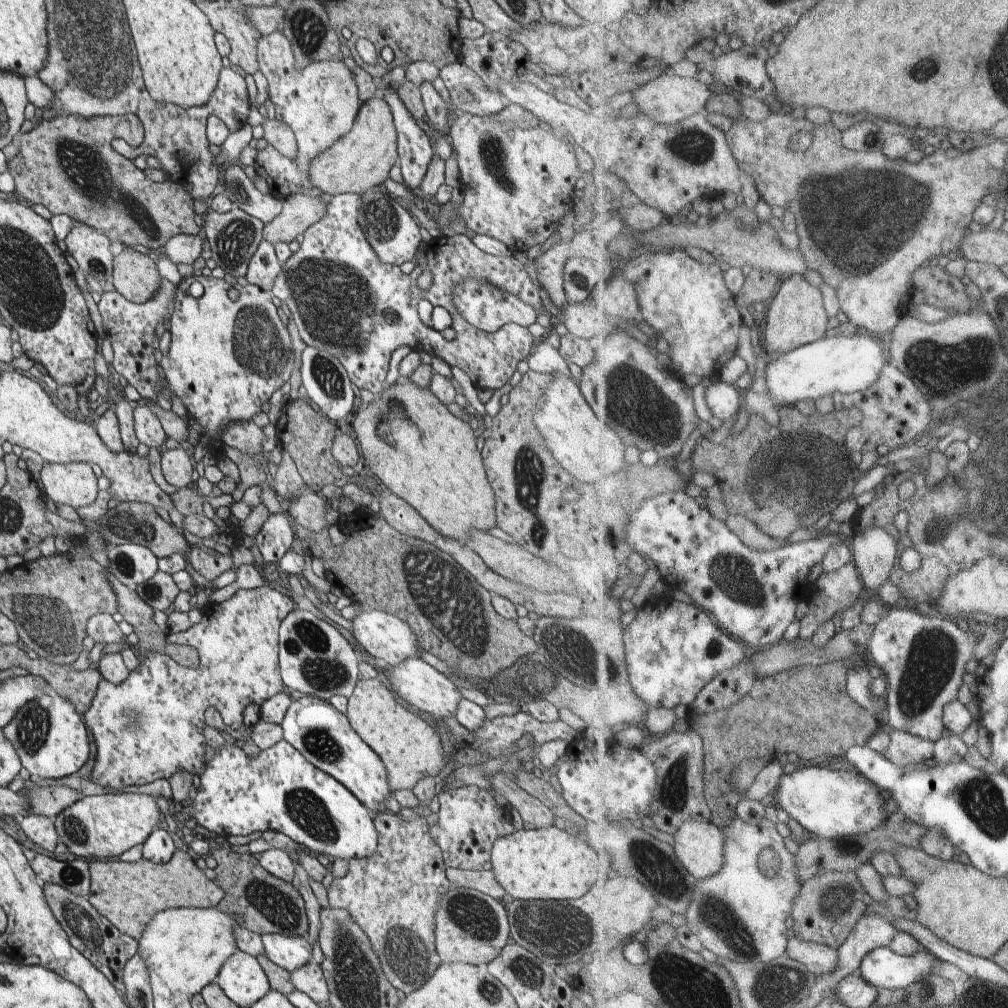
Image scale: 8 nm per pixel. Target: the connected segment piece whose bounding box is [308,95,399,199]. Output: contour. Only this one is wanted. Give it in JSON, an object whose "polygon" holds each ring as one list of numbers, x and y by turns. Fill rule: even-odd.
{"polygon":[[377,95,362,103,352,130,346,136,314,157,310,162,308,177,314,188,322,190,325,199,346,193,361,196,370,188,382,185,398,162,393,114,389,104]]}

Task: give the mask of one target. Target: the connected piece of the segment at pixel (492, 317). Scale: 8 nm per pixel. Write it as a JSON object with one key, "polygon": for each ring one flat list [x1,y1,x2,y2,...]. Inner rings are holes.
{"polygon":[[468,278,462,284,458,284,452,292,452,300,454,306,458,310,458,314,472,326,488,333,495,333,500,328,504,328,506,324,517,324,522,328,529,328,538,320,536,311,530,304,526,304,524,300,520,300,518,296,514,296,511,292,502,292,498,286,492,286,488,282,476,280,476,278]]}

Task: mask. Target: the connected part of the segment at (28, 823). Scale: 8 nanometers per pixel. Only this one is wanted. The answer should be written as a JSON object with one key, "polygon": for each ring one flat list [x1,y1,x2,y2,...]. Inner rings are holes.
{"polygon":[[42,815,25,816,18,821,22,832,38,846,54,852,60,842,54,826,54,819]]}

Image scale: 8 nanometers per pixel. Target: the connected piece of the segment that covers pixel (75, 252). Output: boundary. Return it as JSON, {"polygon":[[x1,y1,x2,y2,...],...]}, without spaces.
{"polygon":[[76,224,65,240,67,251,83,274,95,278,101,284,112,280,114,255,110,252,110,240,100,230,87,224]]}

